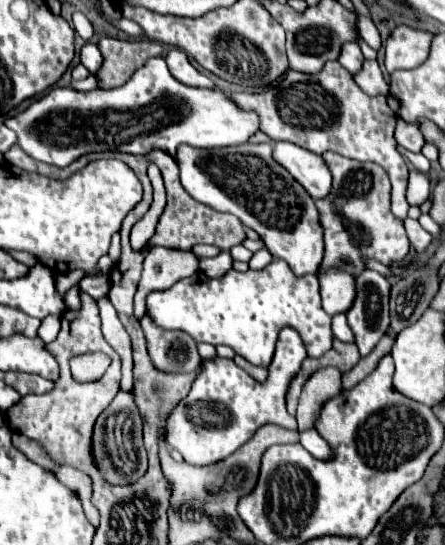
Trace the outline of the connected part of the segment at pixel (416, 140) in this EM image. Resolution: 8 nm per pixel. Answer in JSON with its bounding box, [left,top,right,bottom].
[394,116,424,153]

